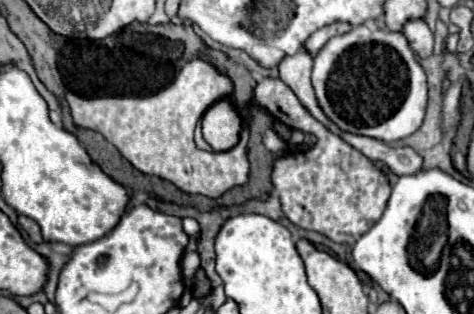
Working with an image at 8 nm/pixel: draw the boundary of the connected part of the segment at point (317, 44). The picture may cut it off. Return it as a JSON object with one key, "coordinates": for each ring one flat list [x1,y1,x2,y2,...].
{"coordinates":[[348,23,326,25,326,27,318,29,314,35,310,35,310,39,306,39,304,47,306,47,306,51,310,51,310,57,314,57,334,35,344,35,346,31,350,31,350,25]]}

